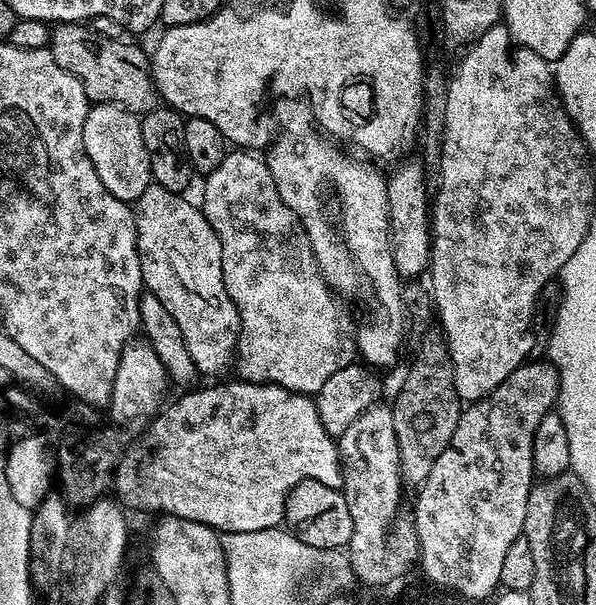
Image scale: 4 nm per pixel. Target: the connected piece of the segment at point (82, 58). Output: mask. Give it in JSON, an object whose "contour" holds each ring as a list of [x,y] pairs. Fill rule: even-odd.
{"contour":[[[85,22],[59,23],[51,30],[48,50],[52,57],[56,57],[56,65],[60,65],[60,69],[68,69],[68,73],[72,73],[72,77],[76,77],[76,81],[84,85],[84,93],[90,98],[91,104],[120,105],[139,117],[159,106],[158,91],[154,88],[154,78],[150,76],[150,55],[142,52],[134,43],[121,43],[118,39],[109,39],[90,27],[93,26]]]}

